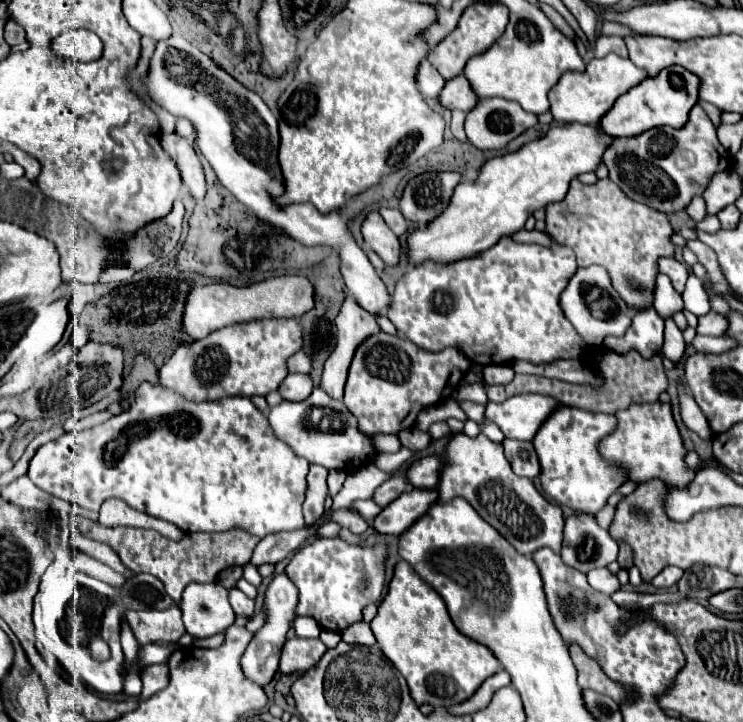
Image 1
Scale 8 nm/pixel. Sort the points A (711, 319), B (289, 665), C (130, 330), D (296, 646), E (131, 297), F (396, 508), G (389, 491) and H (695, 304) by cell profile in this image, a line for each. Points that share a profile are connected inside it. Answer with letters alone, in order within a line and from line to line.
A
B D
C E
F
G
H

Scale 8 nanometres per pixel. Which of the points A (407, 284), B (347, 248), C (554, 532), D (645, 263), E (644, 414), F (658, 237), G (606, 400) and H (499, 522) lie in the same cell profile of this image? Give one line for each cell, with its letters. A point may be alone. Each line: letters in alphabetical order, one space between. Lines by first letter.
A
B
C H
D F
E
G

